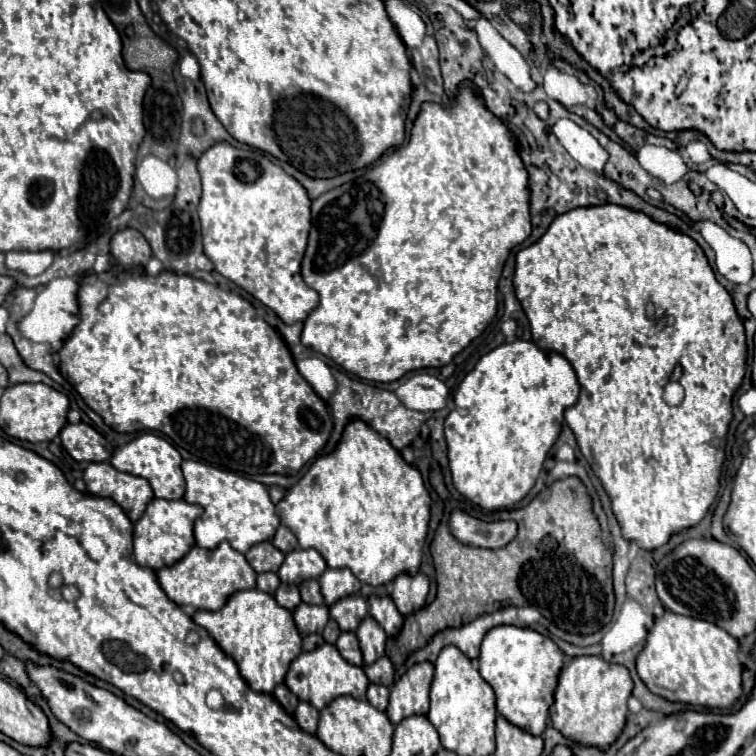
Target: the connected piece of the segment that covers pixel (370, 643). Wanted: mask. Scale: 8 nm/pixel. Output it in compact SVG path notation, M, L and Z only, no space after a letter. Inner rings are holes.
M367 615L361 625L357 627L357 637L361 643L361 651L363 651L363 661L373 663L377 657L383 655L385 651L385 641L387 641L387 633L383 631L383 627L379 627L379 623L375 623L375 619L371 615Z

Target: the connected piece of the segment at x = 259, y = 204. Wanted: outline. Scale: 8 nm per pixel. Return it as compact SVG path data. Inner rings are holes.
M227 141L211 145L197 163L203 193L199 203L201 235L205 255L213 261L215 269L259 299L263 305L273 309L279 319L287 325L303 321L307 313L317 305L319 295L303 283L301 259L307 247L307 235L311 229L311 199L307 189L279 165L271 163L269 157L259 149L237 149Z

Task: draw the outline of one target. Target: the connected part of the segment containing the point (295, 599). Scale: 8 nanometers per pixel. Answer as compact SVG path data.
M281 583L281 585L279 585L279 591L275 593L275 599L277 599L277 603L279 603L281 607L285 607L285 609L289 609L289 611L293 611L293 609L301 603L299 589L297 589L297 585L293 585L293 583Z

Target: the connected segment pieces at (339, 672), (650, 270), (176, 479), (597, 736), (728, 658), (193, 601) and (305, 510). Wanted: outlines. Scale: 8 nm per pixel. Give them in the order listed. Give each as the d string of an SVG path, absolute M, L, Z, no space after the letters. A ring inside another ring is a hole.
M323 643L321 647L313 651L303 651L297 659L293 659L287 675L285 675L287 687L301 699L311 703L315 709L323 709L327 703L331 703L335 697L351 695L357 699L365 699L365 691L369 685L367 675L363 675L363 669L357 665L347 663L335 645Z
M605 203L603 207L577 207L575 211L557 215L537 243L517 253L513 285L515 285L517 299L521 301L523 311L531 323L533 341L541 349L551 349L551 351L561 353L571 363L573 371L577 373L581 395L579 395L577 405L565 411L565 421L575 433L575 439L579 443L583 457L587 459L595 475L601 479L605 491L609 493L613 513L623 529L623 537L633 541L637 547L655 549L655 547L665 545L671 533L679 533L699 523L703 515L707 513L709 505L713 503L717 489L719 489L719 473L721 473L721 465L725 459L725 435L727 435L729 421L733 417L731 401L733 401L735 389L741 385L741 379L745 375L745 353L747 353L743 321L735 311L731 295L715 279L701 247L689 235L679 235L677 229L665 223L653 221L643 211L635 211L629 207L615 207L615 203ZM647 305L655 307L655 313L651 319L647 317ZM677 365L681 367L679 383L685 389L685 397L679 405L669 407L663 399L663 389L669 383Z
M143 433L139 437L135 437L133 441L125 443L123 447L115 449L115 453L111 455L111 465L119 471L143 477L151 483L155 497L161 499L181 499L185 493L185 481L183 481L183 473L181 473L181 455L179 451L167 443L163 437L155 435L155 433Z
M601 655L573 657L559 673L555 701L549 709L551 723L569 739L607 749L625 727L631 689L633 681L623 665L609 663Z
M665 609L661 617L655 617L655 623L647 633L643 651L637 655L637 673L653 693L657 693L669 701L681 701L681 703L691 703L691 705L723 709L723 707L731 707L741 695L743 667L737 659L737 651L739 651L737 639L727 635L727 631L723 631L715 623L677 615L677 613Z
M227 541L219 543L215 549L203 549L195 545L181 561L157 571L157 579L171 601L175 601L181 607L185 605L185 607L205 609L205 611L221 609L227 597L235 591L253 589L255 577L257 573L251 569L245 555L235 551Z
M347 423L339 447L329 455L321 455L309 471L287 489L285 497L277 503L277 513L287 525L301 549L317 549L329 567L347 567L353 575L373 587L393 581L399 573L417 573L421 565L423 543L428 533L431 497L423 485L421 473L411 467L383 435L375 435L367 423Z

